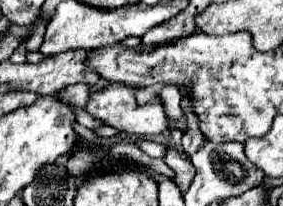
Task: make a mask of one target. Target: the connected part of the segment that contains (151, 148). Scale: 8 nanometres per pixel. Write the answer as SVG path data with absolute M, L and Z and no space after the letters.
M138 139L136 145L148 155L148 157L162 157L166 147L162 143L156 143L156 141L148 141L148 139Z

